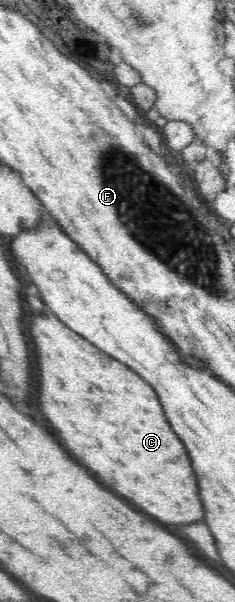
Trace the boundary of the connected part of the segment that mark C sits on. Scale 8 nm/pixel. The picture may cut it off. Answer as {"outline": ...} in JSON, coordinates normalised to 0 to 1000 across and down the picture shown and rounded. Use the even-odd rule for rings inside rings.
{"outline":[[[230,520],[145,522],[115,537],[149,566],[162,610],[162,679],[238,709],[247,726],[332,769],[409,786],[426,802],[570,836],[587,846],[689,869],[779,874],[860,864],[860,832],[843,826],[817,769],[774,733],[723,713],[655,645],[528,603],[443,586],[340,555],[306,550]]]}

